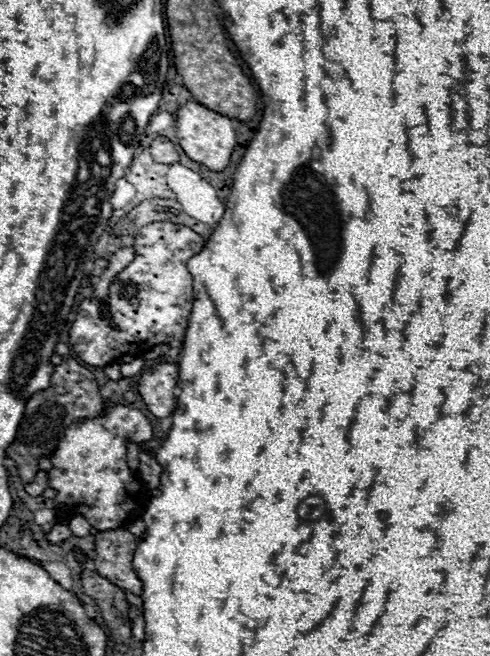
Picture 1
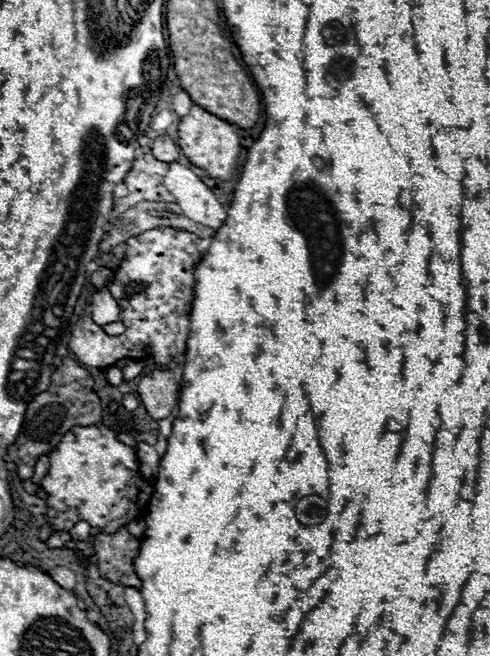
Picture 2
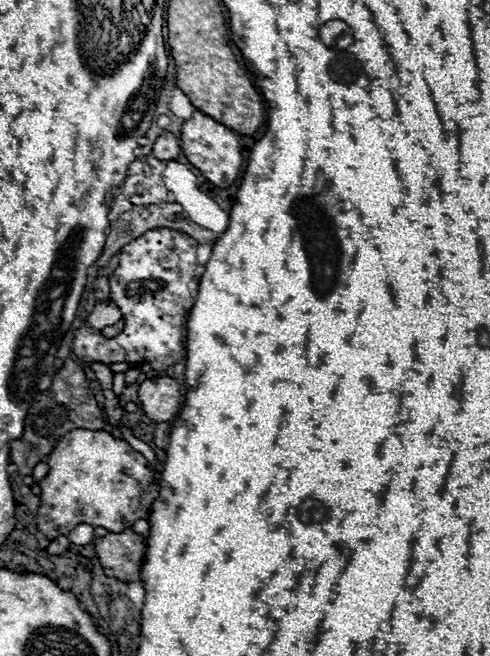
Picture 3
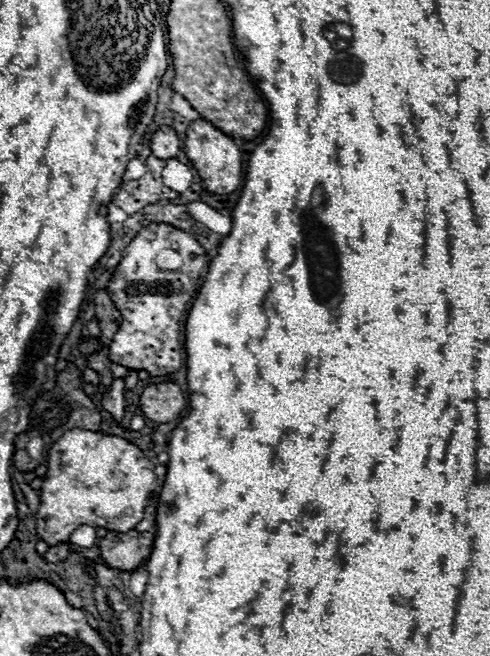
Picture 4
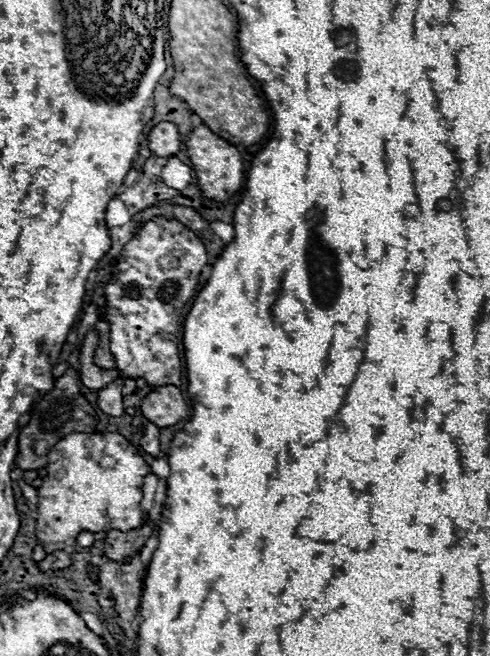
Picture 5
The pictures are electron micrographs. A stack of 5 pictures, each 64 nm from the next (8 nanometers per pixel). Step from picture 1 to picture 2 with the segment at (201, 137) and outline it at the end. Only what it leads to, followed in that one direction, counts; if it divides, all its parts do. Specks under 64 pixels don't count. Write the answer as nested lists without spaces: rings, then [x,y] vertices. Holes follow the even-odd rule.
[[[192,104],[190,112],[180,118],[178,146],[182,148],[182,152],[186,154],[186,158],[194,166],[204,168],[208,172],[208,176],[220,178],[220,180],[228,180],[232,176],[232,172],[236,168],[238,152],[240,152],[240,142],[238,142],[238,136],[234,132],[234,126],[230,122],[206,112],[204,108],[200,108],[196,104]]]

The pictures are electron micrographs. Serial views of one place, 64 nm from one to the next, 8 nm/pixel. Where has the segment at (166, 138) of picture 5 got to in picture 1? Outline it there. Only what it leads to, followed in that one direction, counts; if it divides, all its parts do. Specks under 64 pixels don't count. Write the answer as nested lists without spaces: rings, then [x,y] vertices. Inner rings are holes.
[[[158,136],[156,140],[152,140],[150,154],[156,162],[162,162],[162,164],[174,164],[174,162],[180,160],[174,144],[166,136]]]

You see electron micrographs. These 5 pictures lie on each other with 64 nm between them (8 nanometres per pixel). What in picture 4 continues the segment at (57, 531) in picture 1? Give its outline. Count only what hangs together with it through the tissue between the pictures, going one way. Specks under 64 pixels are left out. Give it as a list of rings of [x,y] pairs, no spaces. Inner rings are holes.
[[[60,542],[60,544],[48,548],[48,552],[44,554],[44,560],[46,562],[62,562],[62,560],[66,560],[68,554],[70,554],[70,544],[68,542]]]

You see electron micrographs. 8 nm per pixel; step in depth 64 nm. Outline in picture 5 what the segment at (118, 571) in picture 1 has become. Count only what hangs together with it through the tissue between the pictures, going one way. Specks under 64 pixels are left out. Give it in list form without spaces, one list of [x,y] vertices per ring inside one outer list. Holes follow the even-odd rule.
[[[146,524],[142,528],[136,528],[136,530],[130,530],[130,532],[110,530],[106,534],[104,554],[114,562],[128,562],[134,554],[140,552],[140,548],[150,538],[150,534],[152,534],[150,524]]]

